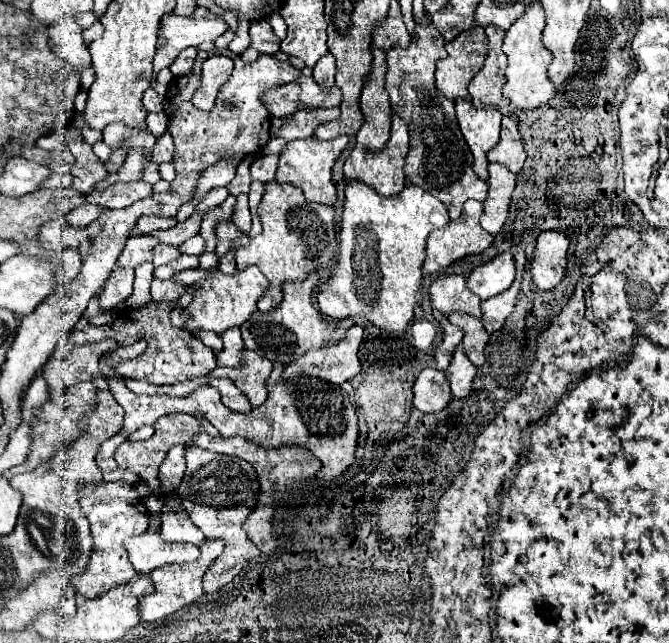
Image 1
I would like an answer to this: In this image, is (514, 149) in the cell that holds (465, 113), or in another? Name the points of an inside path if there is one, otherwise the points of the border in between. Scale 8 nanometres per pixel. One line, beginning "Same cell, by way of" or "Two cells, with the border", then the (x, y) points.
Two cells, with the border (489, 163), (487, 155), (500, 141), (501, 121), (504, 113)

